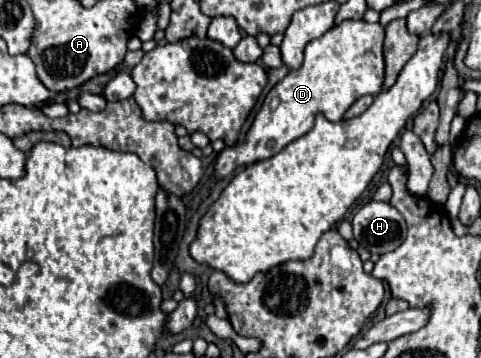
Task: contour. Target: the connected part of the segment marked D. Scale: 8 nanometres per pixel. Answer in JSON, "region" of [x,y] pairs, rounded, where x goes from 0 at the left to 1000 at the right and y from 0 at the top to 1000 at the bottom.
{"region":[[[755,53],[713,59],[684,81],[672,103],[647,115],[634,131],[630,182],[613,198],[601,198],[597,215],[555,260],[547,299],[509,383],[509,399],[472,411],[455,427],[447,455],[447,500],[468,500],[493,472],[493,461],[568,439],[605,394],[630,383],[651,355],[659,316],[672,316],[684,338],[709,338],[734,282],[763,260],[784,265],[796,249],[800,221],[796,115],[800,75],[792,64],[763,64]]]}

